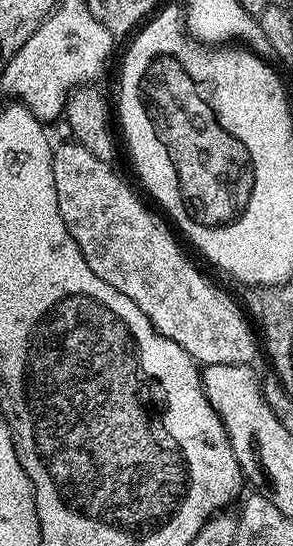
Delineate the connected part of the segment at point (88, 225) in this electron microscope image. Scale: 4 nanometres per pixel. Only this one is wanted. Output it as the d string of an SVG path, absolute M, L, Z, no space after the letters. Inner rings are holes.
M73 141L54 147L52 175L60 217L64 217L72 241L80 245L80 253L92 273L100 281L108 281L112 289L120 289L124 297L132 297L140 305L140 313L152 321L154 329L176 341L199 364L253 364L256 335L235 296L233 299L217 291L186 260L174 240L175 232L158 223L157 217L114 169Z

